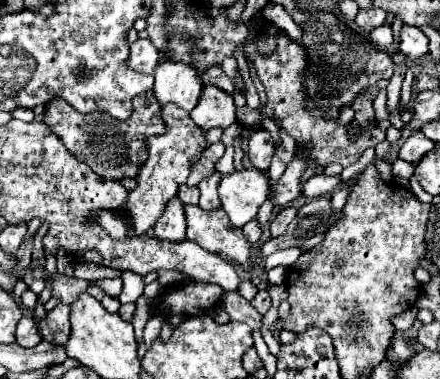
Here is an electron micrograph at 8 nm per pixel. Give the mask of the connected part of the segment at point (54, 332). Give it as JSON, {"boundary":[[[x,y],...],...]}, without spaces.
{"boundary":[[[58,304],[54,310],[50,310],[44,318],[40,318],[38,324],[38,332],[42,336],[44,342],[50,342],[54,346],[64,346],[68,336],[70,336],[70,306],[66,304]]]}

